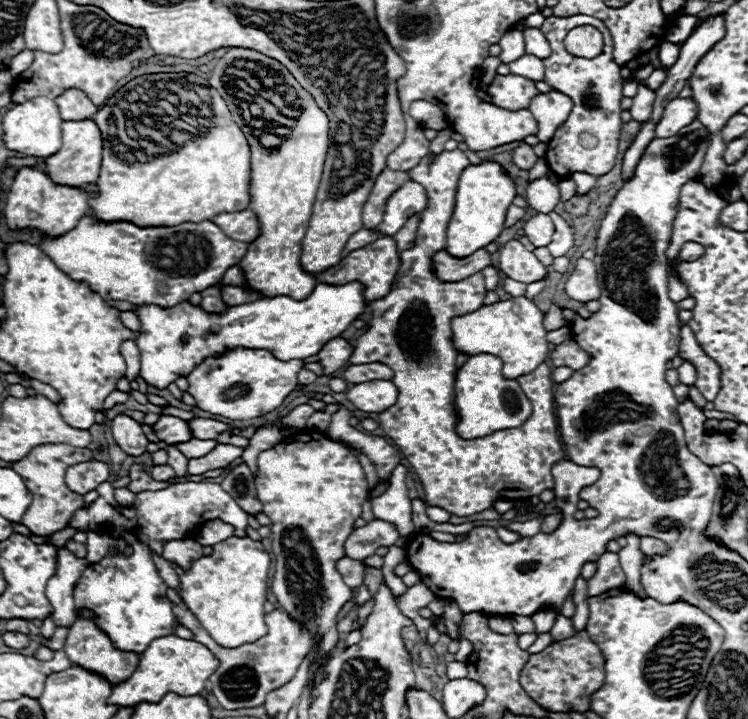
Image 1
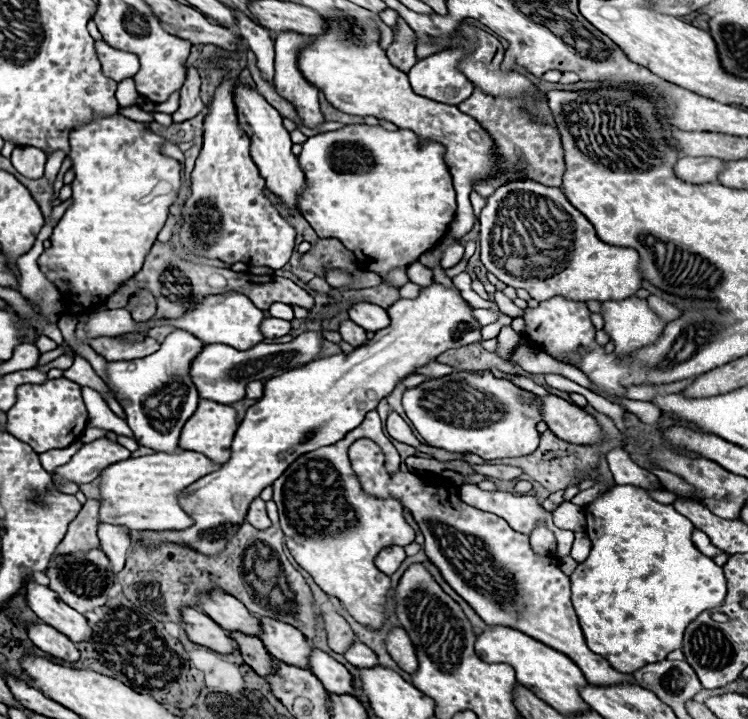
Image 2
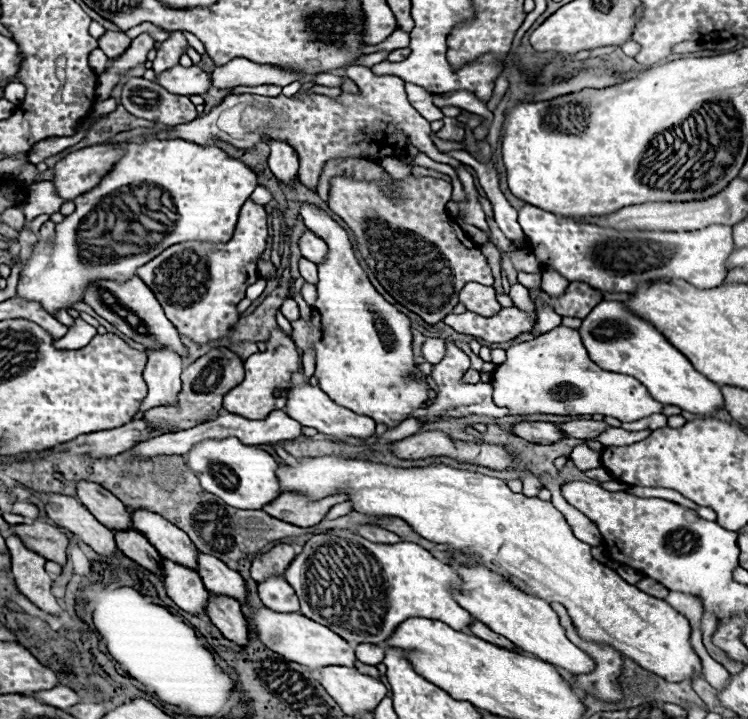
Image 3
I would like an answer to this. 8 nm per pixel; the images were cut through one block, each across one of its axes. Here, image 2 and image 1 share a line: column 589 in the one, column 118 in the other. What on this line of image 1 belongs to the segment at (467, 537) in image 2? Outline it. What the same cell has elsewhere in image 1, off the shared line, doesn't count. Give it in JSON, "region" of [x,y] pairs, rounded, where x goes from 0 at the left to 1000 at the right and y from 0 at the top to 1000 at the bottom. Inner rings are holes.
{"region":[[[112,846],[104,857],[102,857],[102,865],[99,871],[94,873],[91,879],[91,887],[86,893],[86,907],[88,912],[96,918],[96,924],[104,924],[110,929],[118,929],[118,932],[126,932],[136,940],[142,940],[150,951],[158,951],[163,946],[168,946],[184,926],[184,918],[187,912],[182,907],[166,907],[166,904],[158,904],[152,901],[150,890],[144,887],[142,879],[136,879],[128,865],[126,865],[126,851]]]}

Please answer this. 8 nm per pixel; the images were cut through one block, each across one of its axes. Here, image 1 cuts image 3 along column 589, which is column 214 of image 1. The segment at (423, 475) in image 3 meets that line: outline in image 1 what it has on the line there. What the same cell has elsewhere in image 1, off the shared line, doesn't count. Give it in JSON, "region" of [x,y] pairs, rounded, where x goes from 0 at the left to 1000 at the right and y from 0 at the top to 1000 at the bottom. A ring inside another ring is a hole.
{"region":[[[307,745],[305,751],[286,757],[281,773],[259,779],[251,793],[243,793],[233,782],[227,787],[241,804],[238,829],[294,898],[316,901],[321,896],[342,893],[356,882],[353,837],[358,823],[361,773],[350,754],[332,745]]]}

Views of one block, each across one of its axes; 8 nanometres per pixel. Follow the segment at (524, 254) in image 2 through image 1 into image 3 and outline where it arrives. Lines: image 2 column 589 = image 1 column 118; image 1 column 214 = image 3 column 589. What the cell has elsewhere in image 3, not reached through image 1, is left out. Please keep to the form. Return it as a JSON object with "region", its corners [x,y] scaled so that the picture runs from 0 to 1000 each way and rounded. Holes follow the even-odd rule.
{"region":[[[709,284],[693,292],[693,312],[727,370],[738,370],[762,392],[786,392],[797,403],[845,406],[856,392],[885,387],[909,387],[933,401],[957,401],[973,384],[971,362],[979,353],[979,314],[971,312],[952,312],[928,323],[826,323],[749,303]]]}

